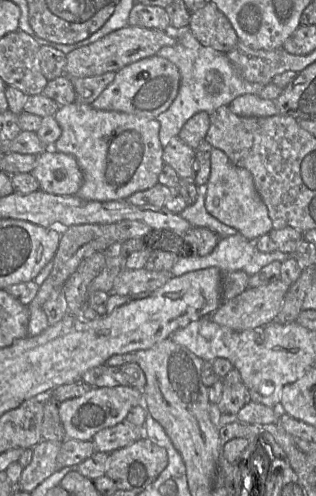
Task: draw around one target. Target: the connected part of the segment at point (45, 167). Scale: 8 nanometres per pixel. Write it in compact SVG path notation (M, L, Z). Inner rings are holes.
M51 148L37 156L31 174L38 181L39 189L50 194L73 196L83 183L75 157Z

